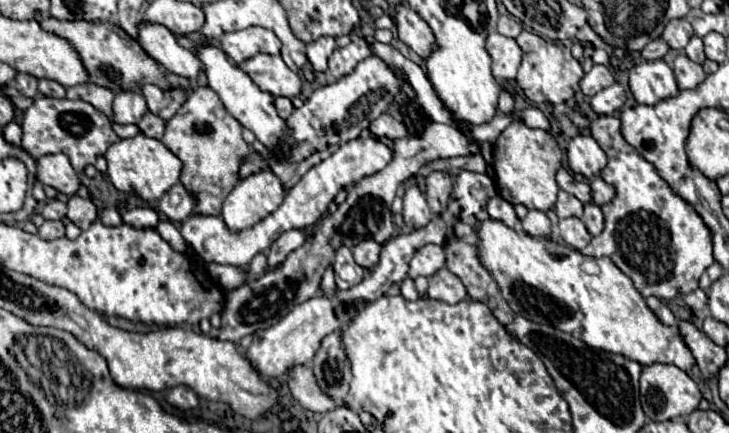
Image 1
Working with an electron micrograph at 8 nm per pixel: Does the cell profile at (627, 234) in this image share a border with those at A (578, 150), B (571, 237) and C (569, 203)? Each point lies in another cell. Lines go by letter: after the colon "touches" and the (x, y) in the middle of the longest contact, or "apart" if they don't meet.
A: touches (603, 150)
B: touches (586, 244)
C: apart

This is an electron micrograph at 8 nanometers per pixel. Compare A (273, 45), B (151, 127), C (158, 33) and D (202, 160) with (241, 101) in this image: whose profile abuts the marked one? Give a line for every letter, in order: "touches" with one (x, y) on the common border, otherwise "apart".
A: touches (223, 52)
B: apart
C: touches (198, 59)
D: touches (224, 106)

